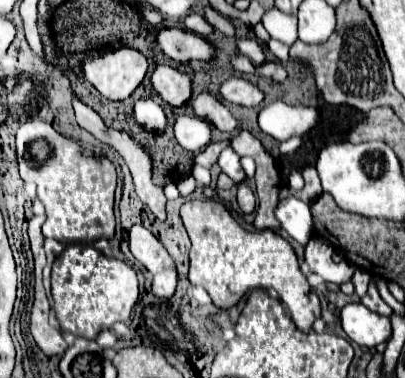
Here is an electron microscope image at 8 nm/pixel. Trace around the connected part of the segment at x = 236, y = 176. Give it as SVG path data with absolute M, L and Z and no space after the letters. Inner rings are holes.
M224 149L218 157L218 165L222 169L222 173L226 173L234 183L242 183L244 181L244 171L240 167L240 157L234 149Z

